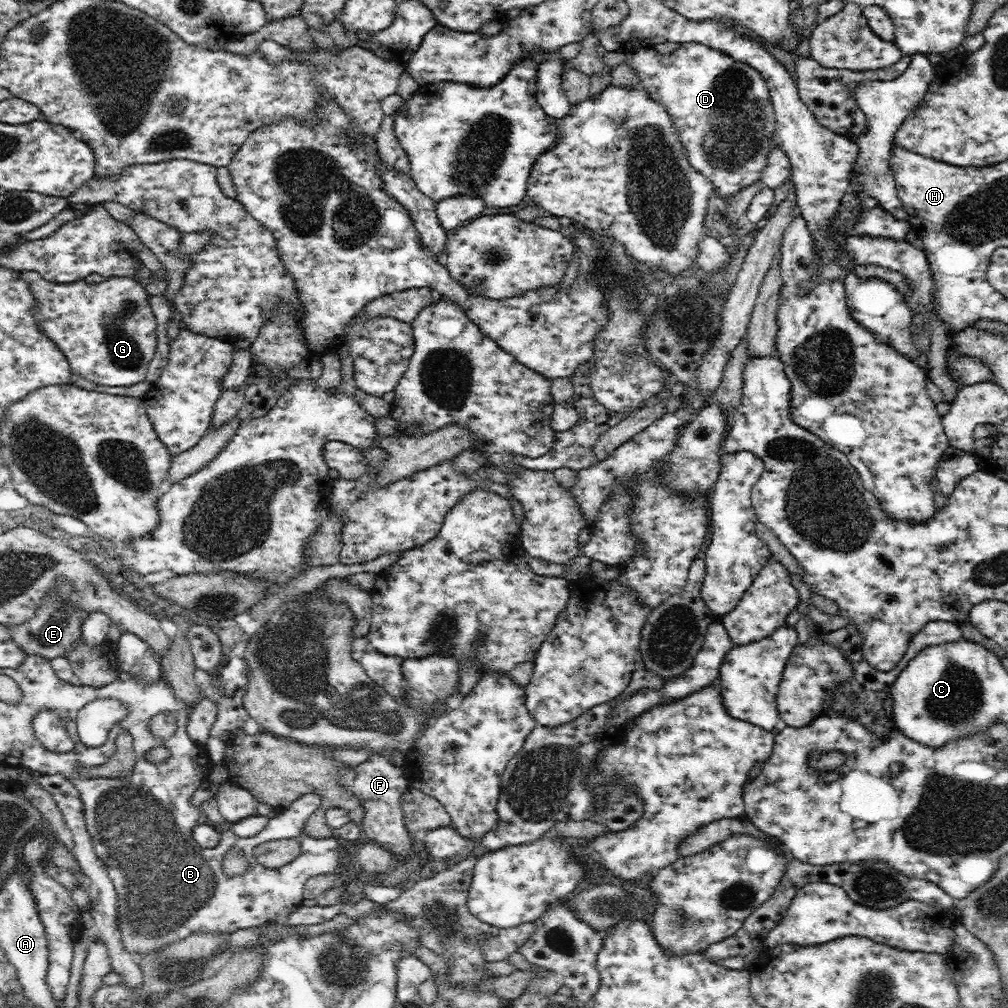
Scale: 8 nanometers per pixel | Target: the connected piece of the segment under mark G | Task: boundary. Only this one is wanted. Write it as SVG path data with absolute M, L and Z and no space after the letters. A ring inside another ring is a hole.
M21 271L22 278L34 293L39 329L65 354L71 371L104 387L126 387L146 381L148 364L157 349L157 320L149 303L145 286L127 276L104 277L102 282L55 283L43 279L36 271Z

